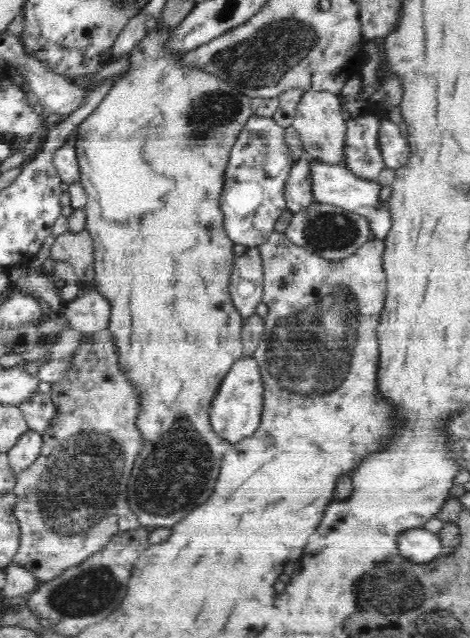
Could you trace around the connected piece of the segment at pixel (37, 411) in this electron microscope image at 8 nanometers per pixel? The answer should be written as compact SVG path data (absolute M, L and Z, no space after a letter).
M39 390L30 393L30 397L16 405L21 411L29 429L43 434L46 428L51 425L55 417L55 406L52 404L49 394Z

